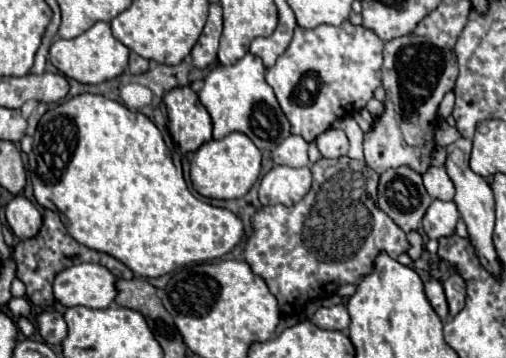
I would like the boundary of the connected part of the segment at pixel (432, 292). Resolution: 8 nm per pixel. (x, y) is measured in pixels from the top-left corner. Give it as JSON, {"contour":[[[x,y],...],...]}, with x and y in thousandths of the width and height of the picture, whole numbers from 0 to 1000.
{"contour":[[[868,782],[840,788],[840,821],[856,855],[856,866],[868,877],[868,888],[879,899],[887,888],[887,860],[883,860],[883,832],[875,816],[875,799]]]}

